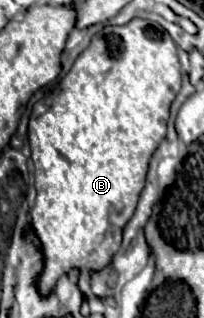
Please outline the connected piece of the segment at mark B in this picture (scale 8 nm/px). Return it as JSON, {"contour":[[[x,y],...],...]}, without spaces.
{"contour":[[[133,18],[131,22],[127,22],[123,26],[105,26],[101,32],[97,32],[91,38],[91,44],[77,56],[77,60],[75,60],[73,68],[69,70],[69,74],[53,88],[53,92],[49,92],[45,98],[34,105],[27,136],[29,136],[29,144],[31,144],[31,160],[35,164],[35,190],[37,190],[35,206],[31,208],[31,224],[35,228],[35,234],[41,238],[43,252],[45,252],[45,270],[43,270],[43,274],[39,278],[39,292],[41,294],[49,294],[55,288],[57,280],[63,274],[71,272],[75,266],[81,268],[81,270],[91,272],[91,270],[101,270],[103,266],[107,266],[111,262],[111,256],[121,246],[123,226],[133,216],[139,194],[141,194],[141,190],[145,186],[145,174],[147,174],[149,158],[153,156],[159,142],[165,138],[167,120],[169,120],[169,106],[171,106],[175,94],[179,92],[179,88],[181,88],[181,64],[179,64],[175,42],[167,34],[167,30],[163,30],[159,26],[153,26],[149,20]]]}

